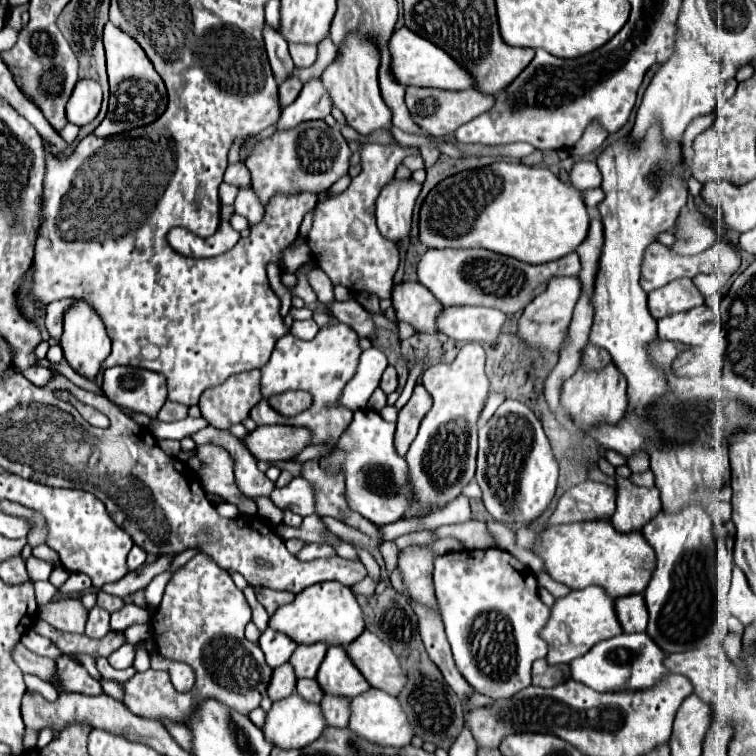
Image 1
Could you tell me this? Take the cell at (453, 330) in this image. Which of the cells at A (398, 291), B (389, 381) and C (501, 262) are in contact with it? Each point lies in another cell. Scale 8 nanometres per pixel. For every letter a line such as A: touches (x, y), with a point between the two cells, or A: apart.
A: touches (435, 322)
B: apart
C: touches (480, 305)

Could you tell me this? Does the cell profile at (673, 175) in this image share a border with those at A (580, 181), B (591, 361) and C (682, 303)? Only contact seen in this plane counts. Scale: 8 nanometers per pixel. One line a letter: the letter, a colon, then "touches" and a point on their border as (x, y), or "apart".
A: touches (599, 172)
B: touches (608, 352)
C: touches (648, 308)

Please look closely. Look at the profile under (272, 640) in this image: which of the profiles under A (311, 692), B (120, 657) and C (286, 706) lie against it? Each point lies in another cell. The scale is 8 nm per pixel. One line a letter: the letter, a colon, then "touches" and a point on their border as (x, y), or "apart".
A: apart
B: apart
C: apart

